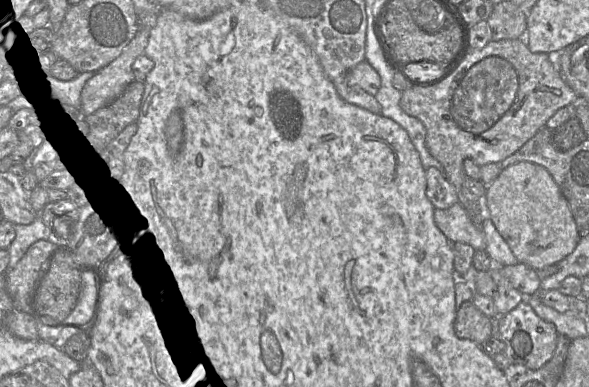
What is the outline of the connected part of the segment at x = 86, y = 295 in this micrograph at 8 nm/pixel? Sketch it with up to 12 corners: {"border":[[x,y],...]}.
{"border":[[82,273],[82,289],[62,322],[89,327],[98,310],[99,275]]}

